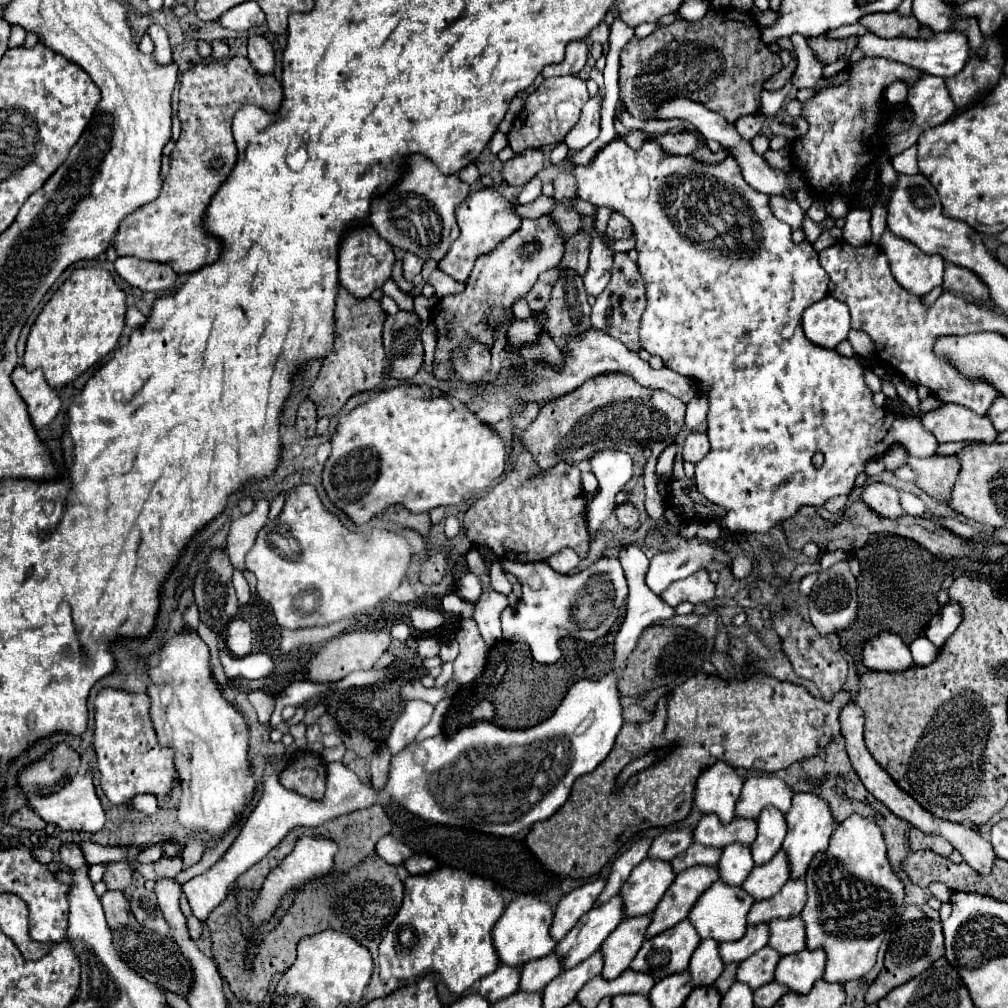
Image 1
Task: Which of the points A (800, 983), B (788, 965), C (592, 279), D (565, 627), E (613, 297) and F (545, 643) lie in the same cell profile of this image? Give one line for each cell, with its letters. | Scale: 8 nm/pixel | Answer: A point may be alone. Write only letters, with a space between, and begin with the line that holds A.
A B
C
D F
E

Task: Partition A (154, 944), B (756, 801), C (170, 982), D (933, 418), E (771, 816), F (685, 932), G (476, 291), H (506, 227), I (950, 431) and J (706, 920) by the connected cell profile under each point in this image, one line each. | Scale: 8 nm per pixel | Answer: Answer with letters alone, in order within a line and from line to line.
A C
B
D I
E
F
G
H
J

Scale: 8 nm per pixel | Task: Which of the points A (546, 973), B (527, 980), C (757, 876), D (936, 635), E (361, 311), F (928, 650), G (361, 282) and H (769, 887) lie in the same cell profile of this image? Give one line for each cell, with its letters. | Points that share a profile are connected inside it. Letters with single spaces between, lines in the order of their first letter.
A B
C H
D
E
F
G

